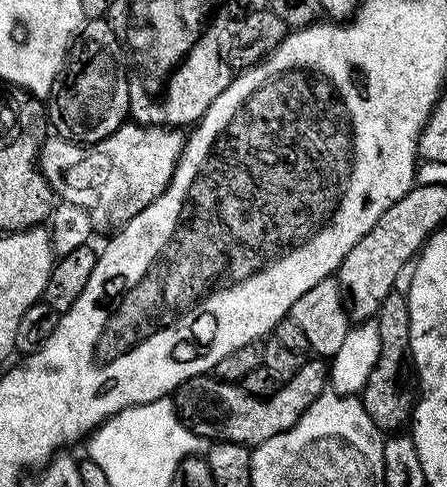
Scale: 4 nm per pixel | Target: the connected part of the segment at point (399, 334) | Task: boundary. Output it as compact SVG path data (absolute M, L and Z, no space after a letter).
M394 289L379 305L375 316L379 325L379 361L375 361L375 369L371 369L371 377L367 377L367 385L359 396L367 409L367 417L382 432L393 433L410 422L414 407L419 398L417 369L413 366L411 353L411 309L409 300L402 292Z

